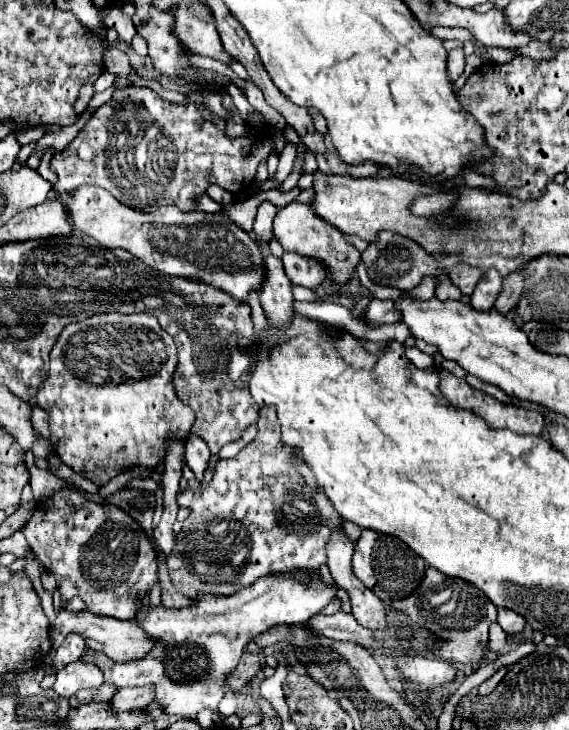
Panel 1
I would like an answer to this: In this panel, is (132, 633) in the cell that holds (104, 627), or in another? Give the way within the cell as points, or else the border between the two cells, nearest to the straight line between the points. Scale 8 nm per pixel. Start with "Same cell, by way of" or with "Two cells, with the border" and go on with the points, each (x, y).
Same cell, by way of (118, 629)

